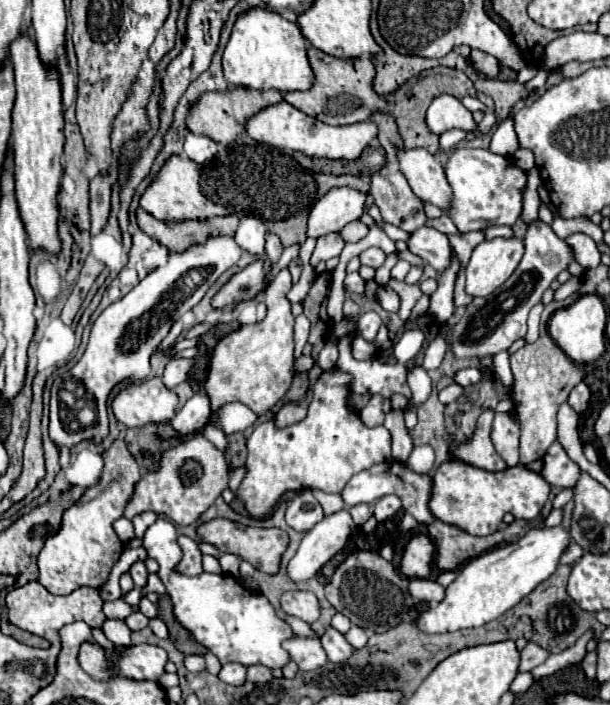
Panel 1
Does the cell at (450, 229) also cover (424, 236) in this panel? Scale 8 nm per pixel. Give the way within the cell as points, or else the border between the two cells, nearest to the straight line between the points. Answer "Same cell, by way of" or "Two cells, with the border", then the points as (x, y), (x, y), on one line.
Two cells, with the border (426, 224), (428, 226), (434, 227), (435, 229), (438, 229), (439, 231), (441, 231), (441, 233), (445, 233), (445, 235), (448, 236)

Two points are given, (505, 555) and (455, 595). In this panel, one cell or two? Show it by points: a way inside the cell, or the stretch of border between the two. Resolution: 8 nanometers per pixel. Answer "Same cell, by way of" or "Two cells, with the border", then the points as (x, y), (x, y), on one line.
Same cell, by way of (476, 571)

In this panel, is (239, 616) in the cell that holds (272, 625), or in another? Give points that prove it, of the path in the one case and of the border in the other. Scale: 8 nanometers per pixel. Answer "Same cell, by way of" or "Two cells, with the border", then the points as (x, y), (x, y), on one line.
Same cell, by way of (262, 625)

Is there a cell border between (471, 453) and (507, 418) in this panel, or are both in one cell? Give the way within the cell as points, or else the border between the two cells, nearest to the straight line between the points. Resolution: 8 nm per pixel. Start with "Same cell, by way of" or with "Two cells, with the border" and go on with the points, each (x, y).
Two cells, with the border (494, 413), (490, 436), (495, 446), (495, 451), (505, 461), (507, 468)

